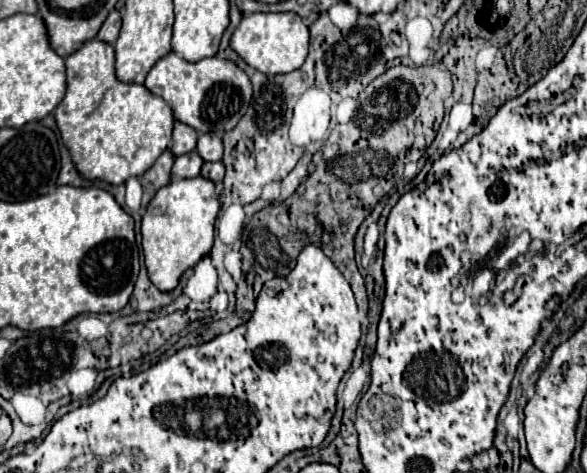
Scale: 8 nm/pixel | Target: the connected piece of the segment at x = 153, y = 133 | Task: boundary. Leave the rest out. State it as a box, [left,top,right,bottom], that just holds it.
[54,38,172,184]

